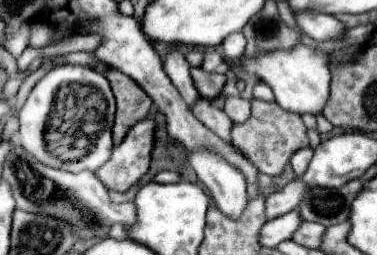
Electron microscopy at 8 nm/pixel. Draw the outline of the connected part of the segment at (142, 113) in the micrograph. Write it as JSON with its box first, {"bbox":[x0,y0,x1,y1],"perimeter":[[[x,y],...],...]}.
{"bbox":[104,69,152,147],"perimeter":[[[110,69],[110,73],[106,71],[104,75],[108,77],[114,97],[116,97],[116,119],[114,119],[114,129],[112,129],[112,141],[114,141],[114,147],[118,147],[124,135],[128,133],[128,129],[148,117],[152,101],[124,73]]]}

